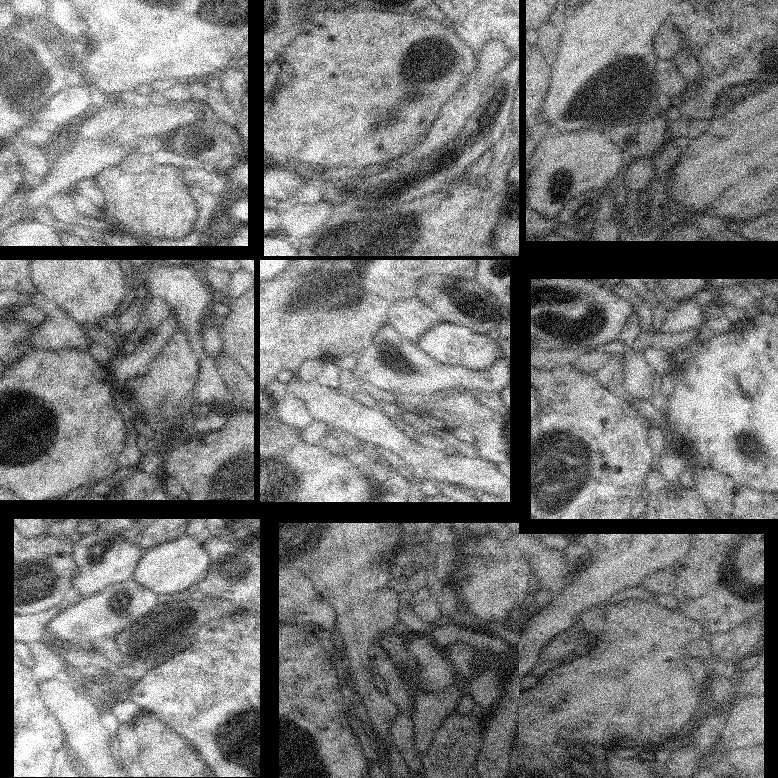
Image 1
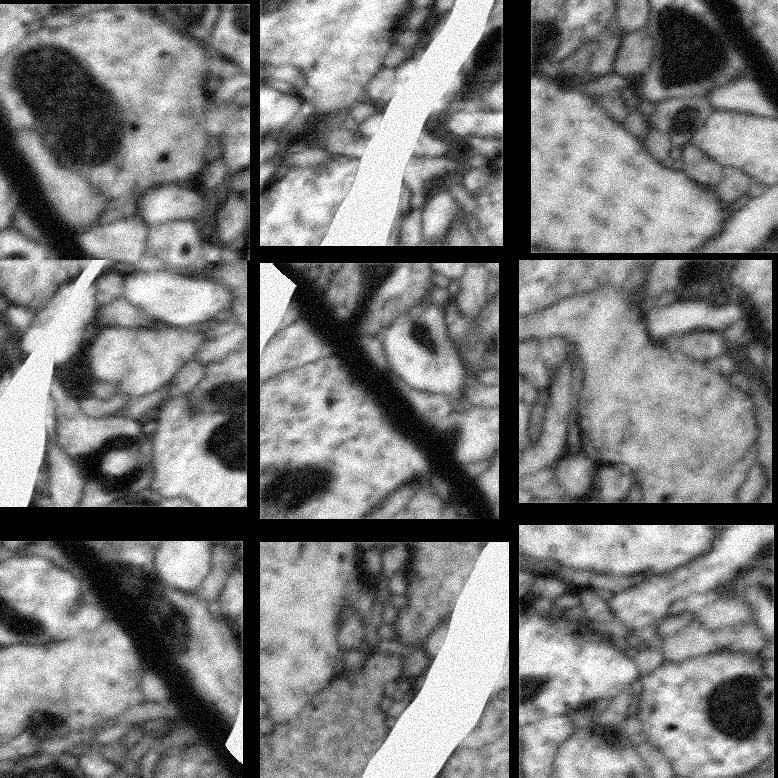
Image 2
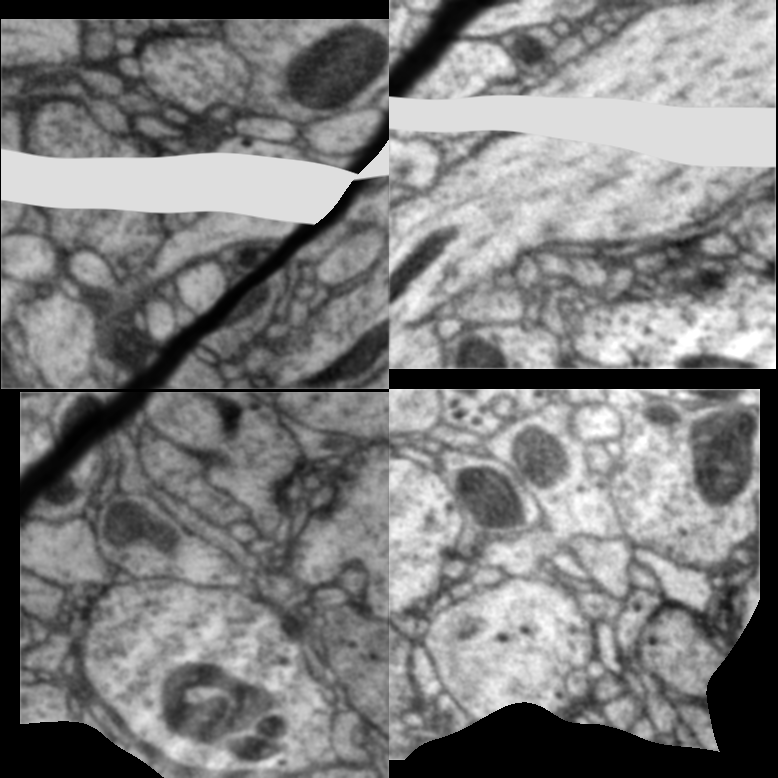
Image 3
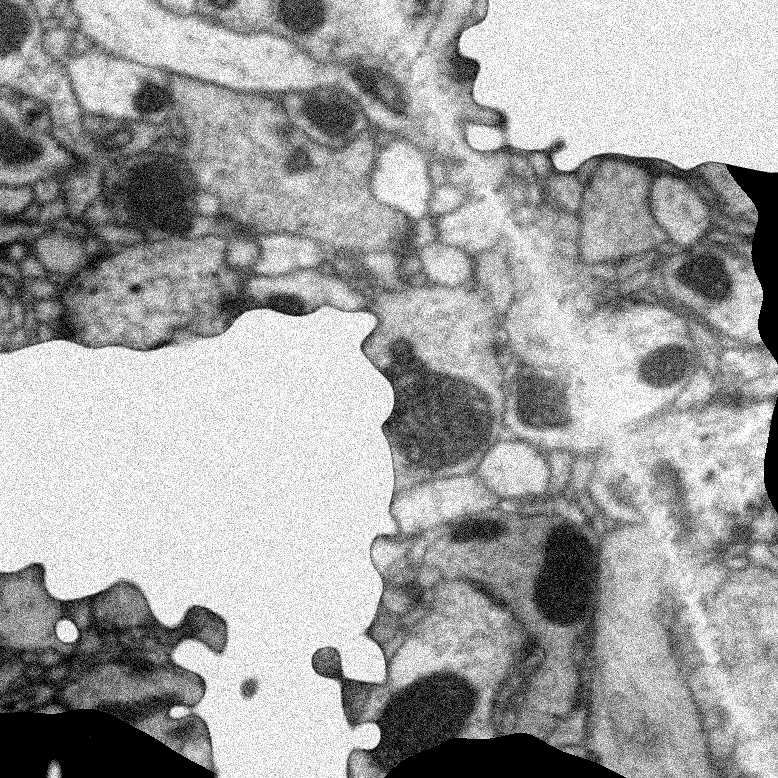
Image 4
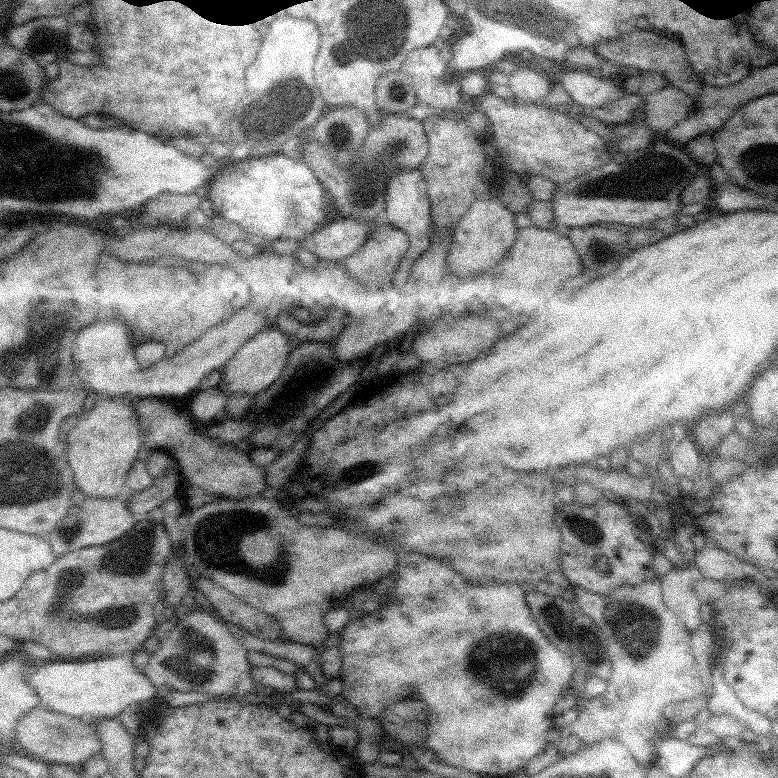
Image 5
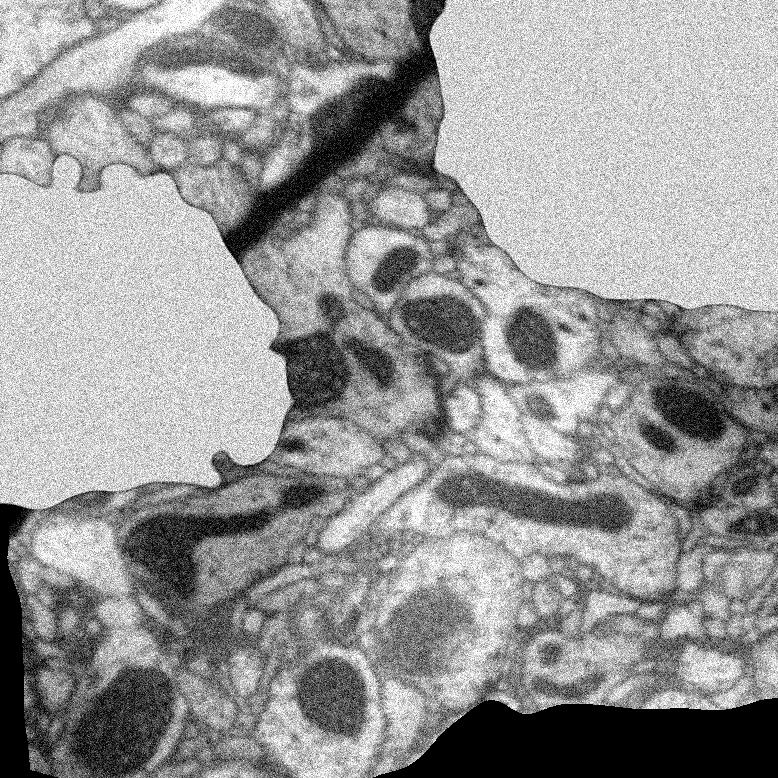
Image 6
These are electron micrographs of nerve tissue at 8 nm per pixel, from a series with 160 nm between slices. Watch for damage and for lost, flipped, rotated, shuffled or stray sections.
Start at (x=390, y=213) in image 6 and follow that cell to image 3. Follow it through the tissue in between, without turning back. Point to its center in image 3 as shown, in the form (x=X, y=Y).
(x=346, y=262)

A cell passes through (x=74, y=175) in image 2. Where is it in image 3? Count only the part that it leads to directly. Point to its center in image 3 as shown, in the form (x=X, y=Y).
(x=355, y=129)

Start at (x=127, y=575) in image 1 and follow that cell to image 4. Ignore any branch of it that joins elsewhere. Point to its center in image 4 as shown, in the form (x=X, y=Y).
(x=544, y=411)

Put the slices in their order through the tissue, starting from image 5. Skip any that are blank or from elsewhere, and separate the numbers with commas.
5, 3, 2, 1, 4, 6

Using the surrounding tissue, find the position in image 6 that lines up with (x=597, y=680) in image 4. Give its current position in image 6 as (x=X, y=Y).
(x=163, y=672)

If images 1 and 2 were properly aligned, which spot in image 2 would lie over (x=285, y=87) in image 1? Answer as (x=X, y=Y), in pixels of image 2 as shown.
(x=205, y=77)

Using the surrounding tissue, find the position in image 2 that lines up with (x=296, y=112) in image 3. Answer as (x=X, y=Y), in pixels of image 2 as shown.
(x=115, y=187)

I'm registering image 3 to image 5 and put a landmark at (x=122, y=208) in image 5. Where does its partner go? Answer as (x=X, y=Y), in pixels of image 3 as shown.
(x=55, y=82)

